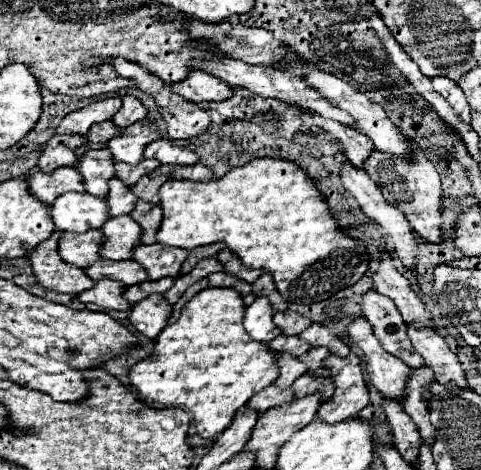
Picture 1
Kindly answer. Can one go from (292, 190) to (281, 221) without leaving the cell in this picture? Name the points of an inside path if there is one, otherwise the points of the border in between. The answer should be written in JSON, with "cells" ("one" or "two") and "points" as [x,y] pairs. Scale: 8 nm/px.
{"cells":"one","points":[[282,210]]}

